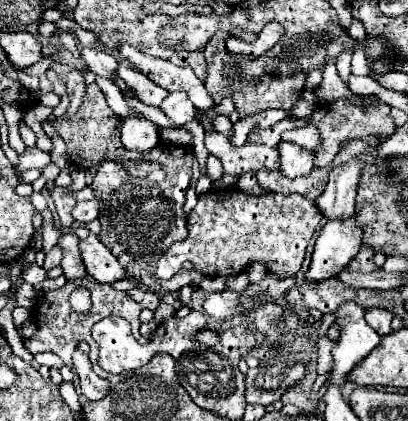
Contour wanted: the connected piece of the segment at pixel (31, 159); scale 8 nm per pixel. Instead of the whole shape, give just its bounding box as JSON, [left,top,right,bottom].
[18,147,50,169]

